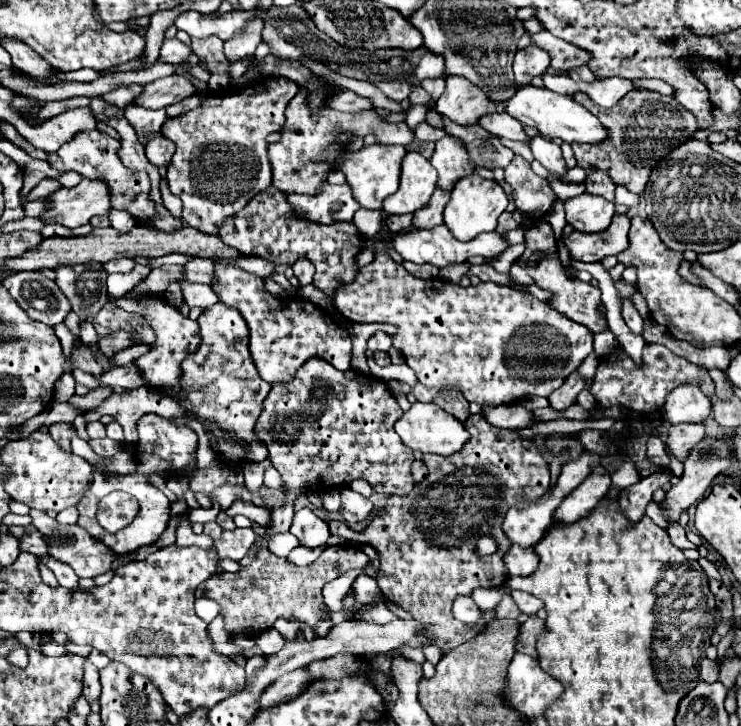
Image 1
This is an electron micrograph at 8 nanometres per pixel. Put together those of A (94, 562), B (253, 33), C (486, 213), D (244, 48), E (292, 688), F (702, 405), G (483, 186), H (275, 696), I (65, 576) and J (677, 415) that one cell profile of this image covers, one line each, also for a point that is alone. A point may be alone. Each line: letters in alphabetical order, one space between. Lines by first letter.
A
B D
C G
E H
F J
I

